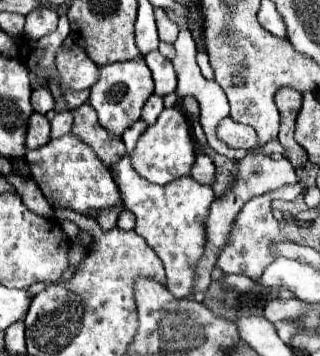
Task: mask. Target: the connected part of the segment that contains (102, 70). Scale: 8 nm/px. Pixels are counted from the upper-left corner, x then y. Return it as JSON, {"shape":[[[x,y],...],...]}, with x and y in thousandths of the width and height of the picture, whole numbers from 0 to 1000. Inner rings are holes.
{"shape":[[[419,163],[394,174],[356,174],[306,185],[306,230],[288,242],[281,258],[281,298],[300,309],[313,348],[356,382],[381,382],[394,360],[406,360],[431,331],[456,275],[475,264],[475,208],[456,185],[450,163]]]}

